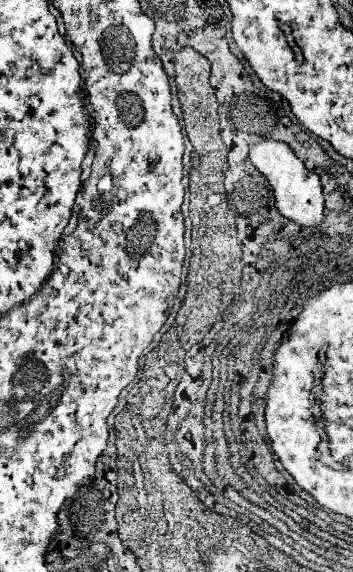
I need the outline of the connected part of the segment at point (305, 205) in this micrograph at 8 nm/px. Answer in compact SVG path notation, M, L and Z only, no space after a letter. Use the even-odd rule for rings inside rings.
M264 140L250 148L250 162L270 182L274 200L276 200L276 208L284 218L300 226L318 226L324 220L324 194L322 194L320 178L314 172L310 172L302 164L302 160L296 158L296 154L290 150L288 144L276 142L276 140Z

